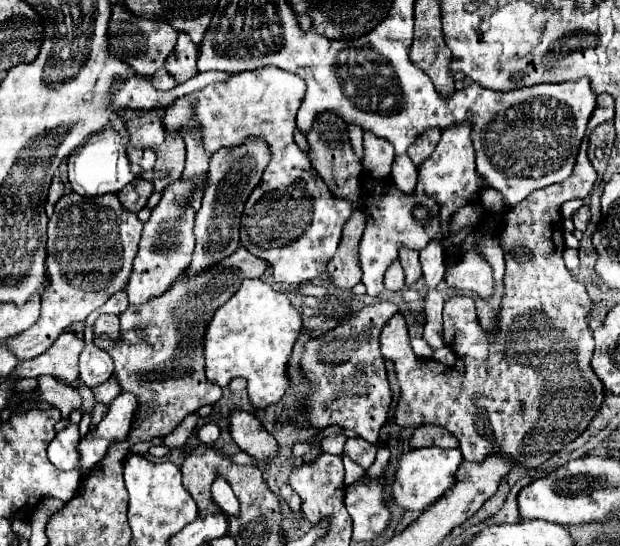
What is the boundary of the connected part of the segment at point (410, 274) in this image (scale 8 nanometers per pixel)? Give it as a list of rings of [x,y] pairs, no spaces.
[[[402,246],[400,248],[400,262],[402,262],[402,268],[406,272],[406,286],[412,286],[422,276],[420,260],[418,260],[418,250]]]

